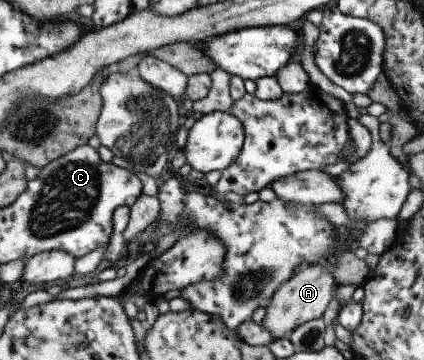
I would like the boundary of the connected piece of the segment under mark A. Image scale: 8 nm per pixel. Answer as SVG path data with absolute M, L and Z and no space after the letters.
M323 261L305 265L291 279L277 288L269 305L265 307L266 313L262 320L262 326L270 331L273 340L283 338L283 335L292 332L298 325L324 315L337 283L329 272L330 264L331 261Z

